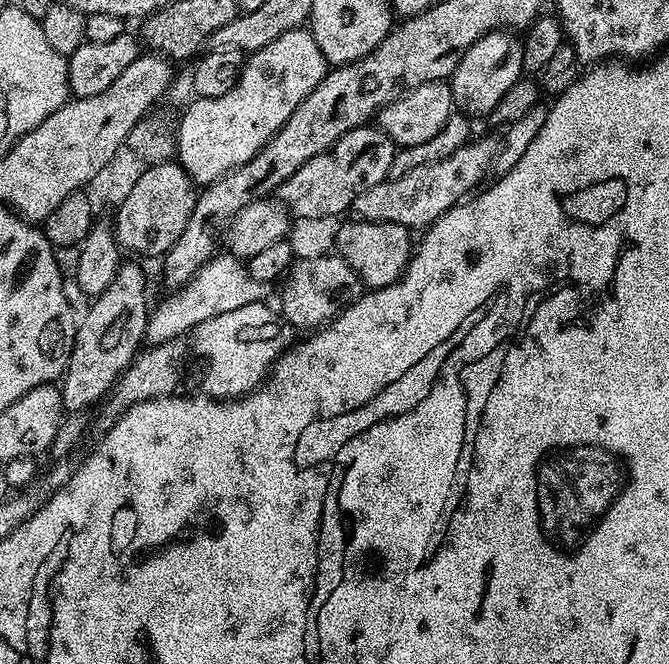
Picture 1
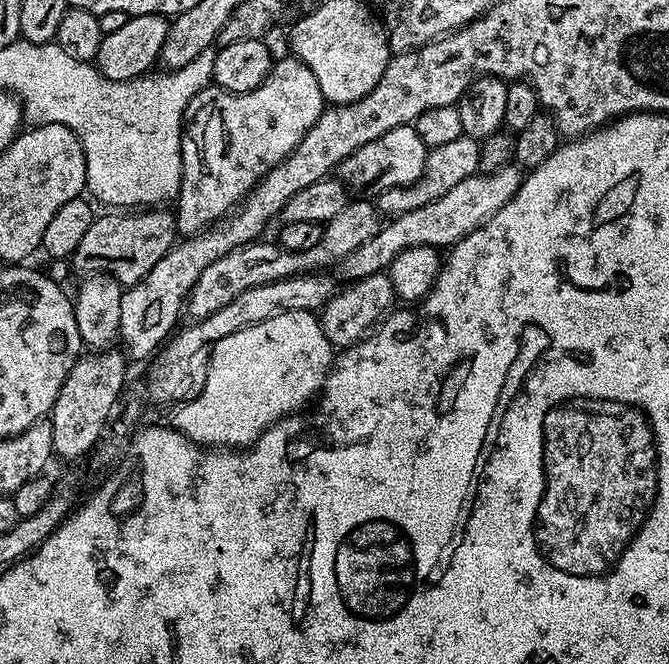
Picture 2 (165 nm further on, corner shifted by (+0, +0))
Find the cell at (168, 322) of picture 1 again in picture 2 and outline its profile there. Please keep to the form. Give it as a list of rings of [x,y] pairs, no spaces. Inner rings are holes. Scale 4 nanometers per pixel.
[[[510,163],[502,170],[479,171],[475,176],[462,178],[462,182],[458,182],[458,186],[454,186],[447,194],[442,194],[442,198],[434,198],[434,202],[429,202],[427,206],[418,206],[418,210],[410,210],[381,223],[378,234],[374,234],[370,242],[362,242],[362,246],[350,250],[346,258],[335,264],[335,275],[344,282],[361,280],[388,269],[394,258],[402,254],[402,250],[414,246],[430,246],[437,250],[451,248],[459,240],[466,238],[466,234],[481,228],[490,217],[498,214],[498,210],[502,210],[502,206],[506,206],[506,202],[510,202],[510,198],[518,194],[524,177],[525,173],[515,163]]]

